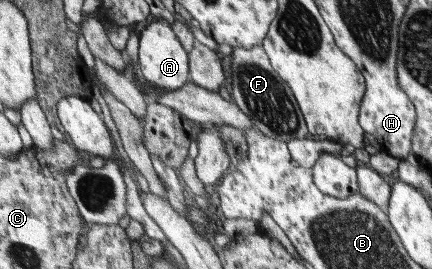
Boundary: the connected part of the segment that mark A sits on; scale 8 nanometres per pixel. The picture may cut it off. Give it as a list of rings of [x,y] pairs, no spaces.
[[[164,18],[152,21],[139,34],[139,68],[144,80],[161,91],[178,90],[190,82],[190,57],[173,24]]]

